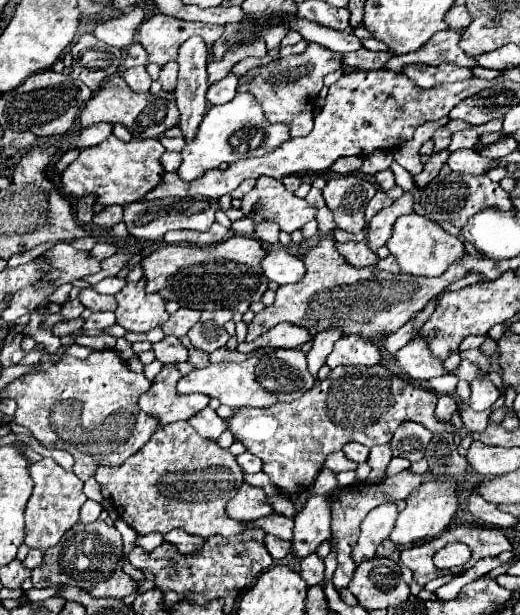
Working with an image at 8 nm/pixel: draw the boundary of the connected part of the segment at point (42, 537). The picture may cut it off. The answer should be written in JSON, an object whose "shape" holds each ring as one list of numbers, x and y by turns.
{"shape":[[42,459,28,467,28,473,34,481,34,491,26,505,26,539,28,547,46,551,50,545,56,545,68,527,76,525,78,511,86,501,82,493,82,481,72,473,62,469,54,459]]}

